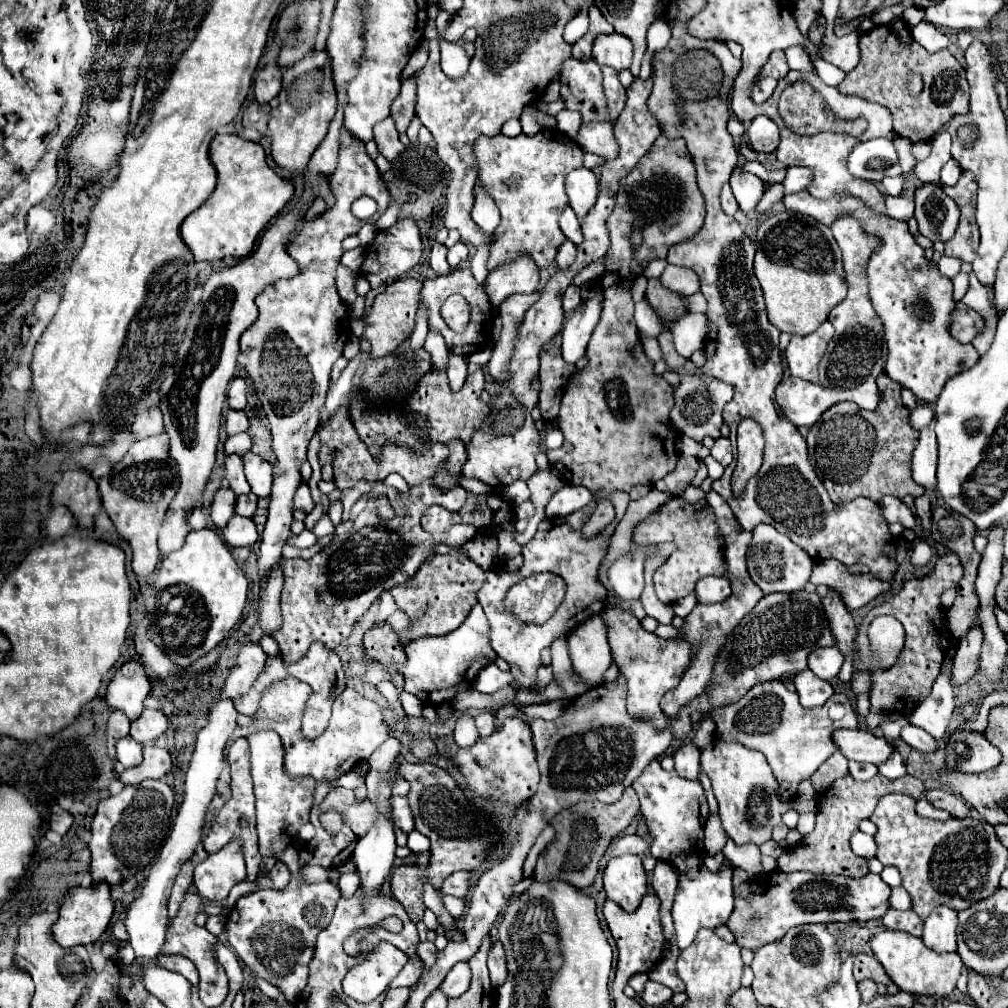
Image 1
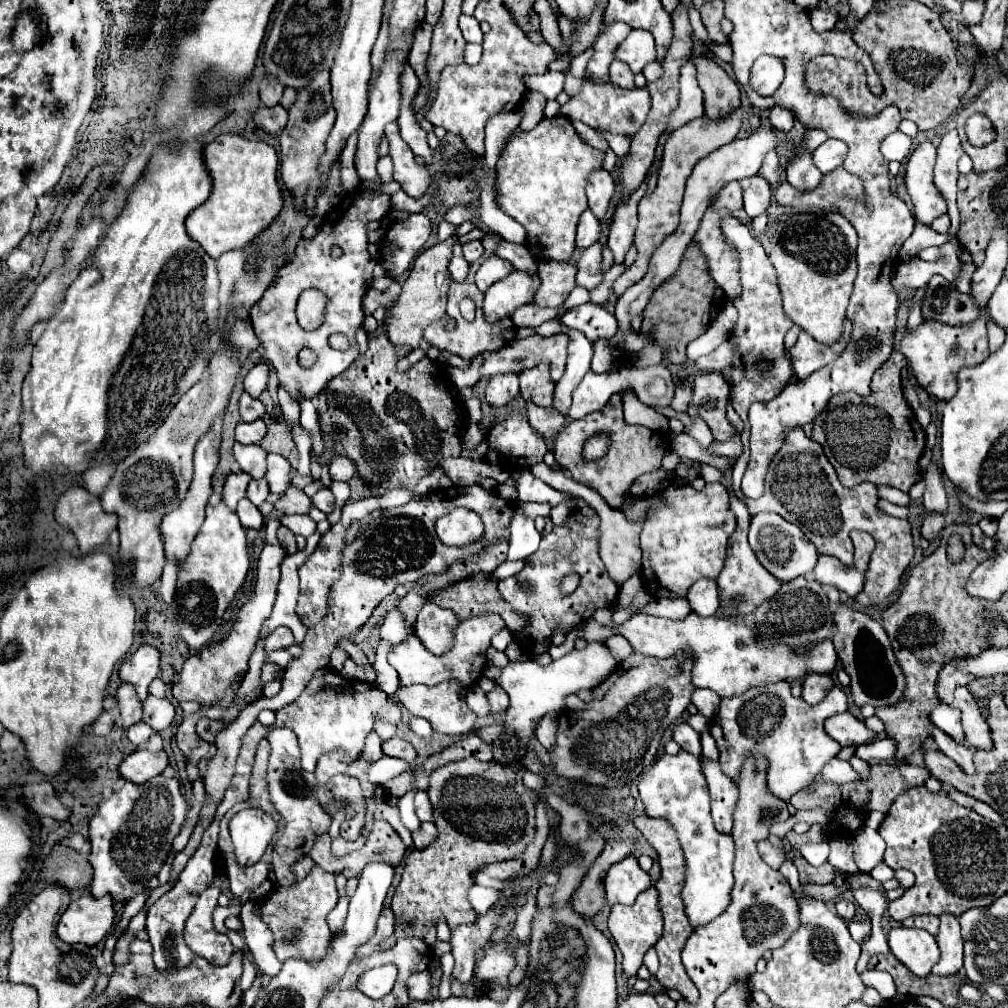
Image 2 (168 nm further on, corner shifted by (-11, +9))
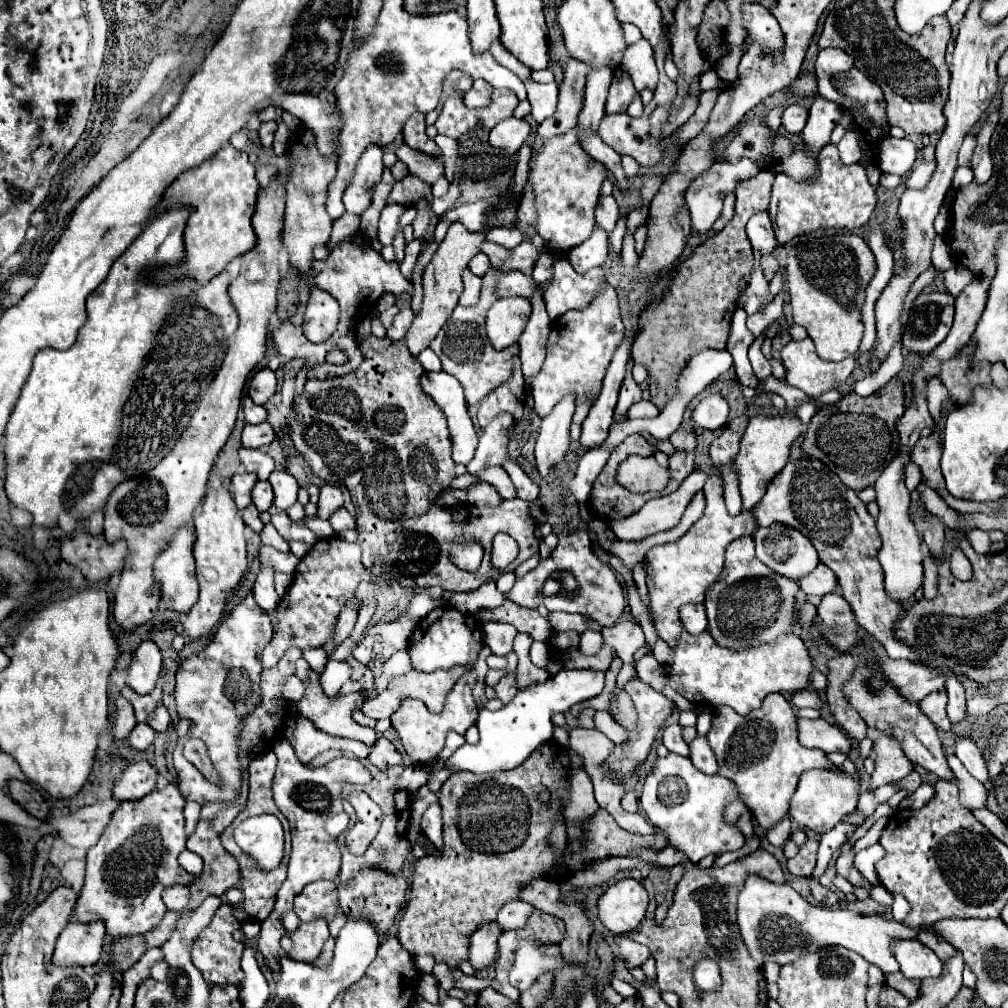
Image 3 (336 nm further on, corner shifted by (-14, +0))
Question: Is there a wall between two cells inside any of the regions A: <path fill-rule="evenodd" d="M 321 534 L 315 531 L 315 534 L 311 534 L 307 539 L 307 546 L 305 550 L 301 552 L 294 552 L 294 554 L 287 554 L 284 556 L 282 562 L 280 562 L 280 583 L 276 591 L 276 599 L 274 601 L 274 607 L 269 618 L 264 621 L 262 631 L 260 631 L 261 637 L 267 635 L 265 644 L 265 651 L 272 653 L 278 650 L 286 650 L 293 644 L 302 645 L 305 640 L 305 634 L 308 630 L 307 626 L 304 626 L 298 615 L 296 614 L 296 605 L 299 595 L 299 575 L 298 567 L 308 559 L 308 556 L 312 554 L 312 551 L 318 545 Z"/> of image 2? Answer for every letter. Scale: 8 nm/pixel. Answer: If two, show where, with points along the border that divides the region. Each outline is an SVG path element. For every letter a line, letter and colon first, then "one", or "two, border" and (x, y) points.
A: two, border (267, 635), (273, 629), (284, 625), (291, 631), (295, 642)

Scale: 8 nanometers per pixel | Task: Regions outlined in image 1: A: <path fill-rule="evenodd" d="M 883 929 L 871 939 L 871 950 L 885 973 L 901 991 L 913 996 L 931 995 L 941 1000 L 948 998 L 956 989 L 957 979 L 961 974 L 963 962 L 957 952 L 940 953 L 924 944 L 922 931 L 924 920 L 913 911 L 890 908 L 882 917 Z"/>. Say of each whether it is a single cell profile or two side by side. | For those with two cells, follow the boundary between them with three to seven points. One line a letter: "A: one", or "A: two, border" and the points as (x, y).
A: two, border (884, 928), (905, 930), (921, 938)

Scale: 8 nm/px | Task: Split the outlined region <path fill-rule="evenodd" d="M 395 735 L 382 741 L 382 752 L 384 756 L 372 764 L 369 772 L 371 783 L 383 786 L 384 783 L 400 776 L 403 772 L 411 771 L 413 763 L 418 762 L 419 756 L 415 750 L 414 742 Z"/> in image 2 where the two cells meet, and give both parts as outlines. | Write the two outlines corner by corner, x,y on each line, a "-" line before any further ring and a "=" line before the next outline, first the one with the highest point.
395,735
386,741
382,741
382,752
385,756
400,758
410,763
418,762
419,756
415,750
414,742
412,744
408,744
408,742
411,741
=
382,756
378,762
372,764
369,772
369,780
371,783
383,786
384,783
400,776
403,772
411,771
413,763
404,761
400,758

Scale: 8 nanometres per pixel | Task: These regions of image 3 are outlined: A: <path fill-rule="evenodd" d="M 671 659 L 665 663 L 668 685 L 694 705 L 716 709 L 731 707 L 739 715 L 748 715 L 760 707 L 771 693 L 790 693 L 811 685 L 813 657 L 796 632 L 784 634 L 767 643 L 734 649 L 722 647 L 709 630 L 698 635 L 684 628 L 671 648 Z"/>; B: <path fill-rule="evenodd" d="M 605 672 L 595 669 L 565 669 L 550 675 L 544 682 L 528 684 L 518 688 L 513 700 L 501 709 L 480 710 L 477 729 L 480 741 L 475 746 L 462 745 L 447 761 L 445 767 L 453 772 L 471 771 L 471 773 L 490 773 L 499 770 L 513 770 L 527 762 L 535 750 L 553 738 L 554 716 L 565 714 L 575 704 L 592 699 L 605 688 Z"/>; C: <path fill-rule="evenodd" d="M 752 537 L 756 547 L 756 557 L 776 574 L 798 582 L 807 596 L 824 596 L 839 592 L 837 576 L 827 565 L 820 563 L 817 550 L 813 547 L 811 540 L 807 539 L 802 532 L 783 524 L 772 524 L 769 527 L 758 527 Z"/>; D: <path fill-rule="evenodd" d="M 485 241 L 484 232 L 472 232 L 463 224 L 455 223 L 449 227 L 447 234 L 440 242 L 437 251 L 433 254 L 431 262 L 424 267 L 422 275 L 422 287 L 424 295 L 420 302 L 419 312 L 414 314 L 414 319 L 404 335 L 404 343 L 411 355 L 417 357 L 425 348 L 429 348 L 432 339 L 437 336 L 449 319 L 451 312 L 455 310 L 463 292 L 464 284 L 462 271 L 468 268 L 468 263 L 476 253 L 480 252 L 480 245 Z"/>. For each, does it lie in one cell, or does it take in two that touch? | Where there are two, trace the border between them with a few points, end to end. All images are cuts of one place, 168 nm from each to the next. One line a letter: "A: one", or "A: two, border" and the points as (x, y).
A: one
B: one
C: two, border (819, 563), (809, 574), (797, 581)
D: one

